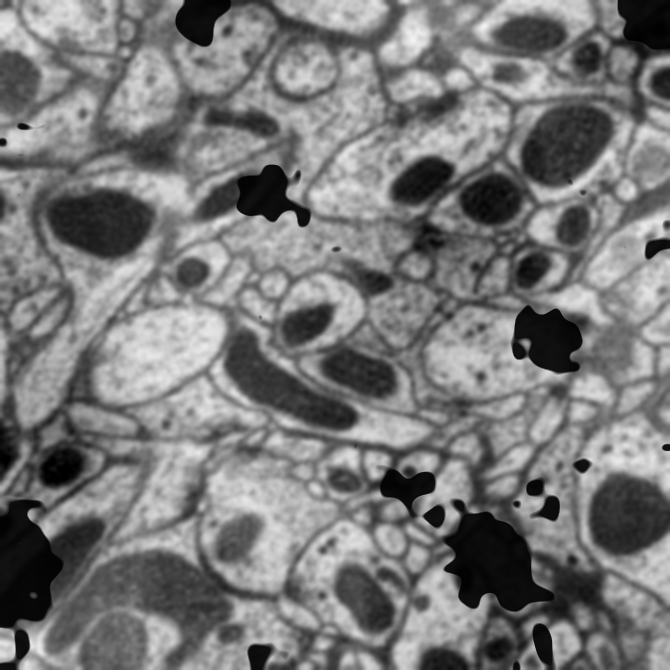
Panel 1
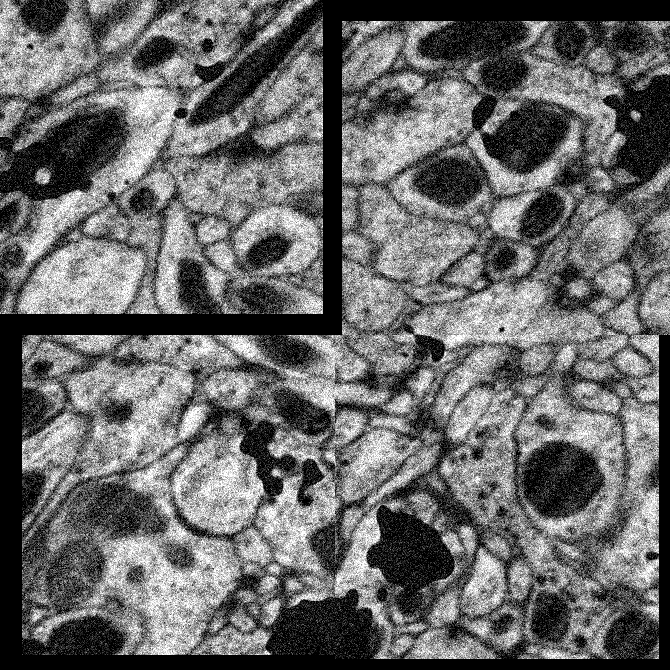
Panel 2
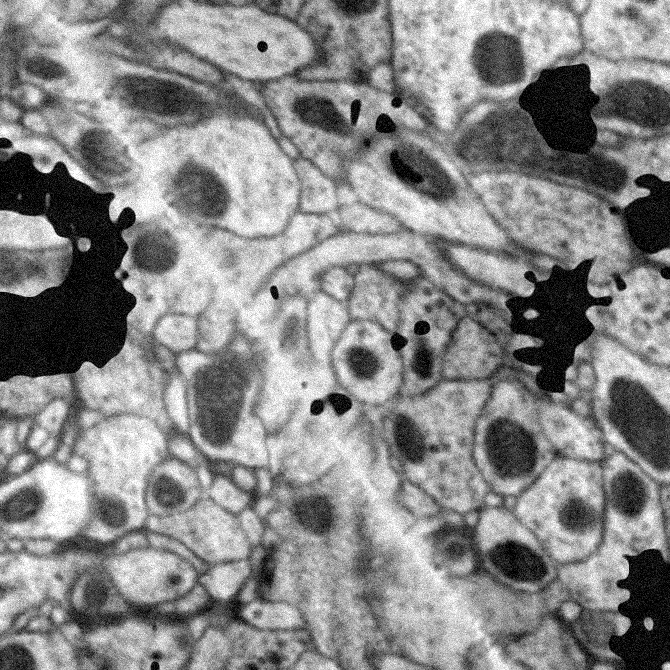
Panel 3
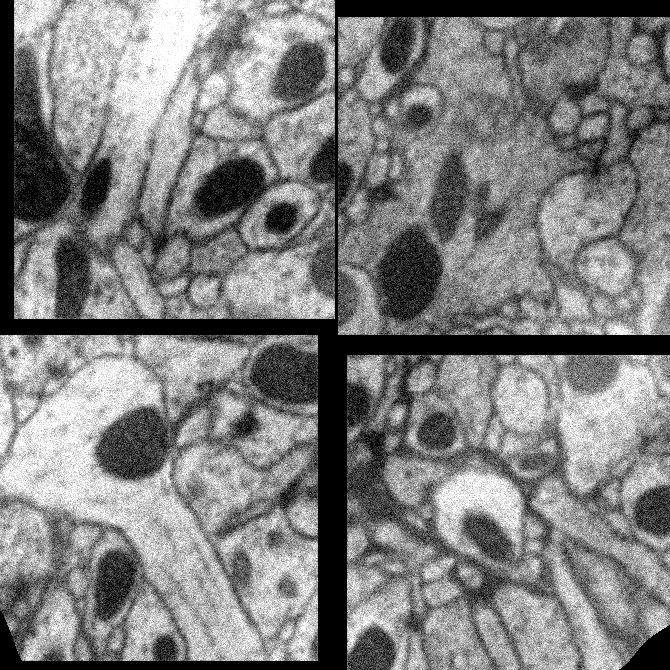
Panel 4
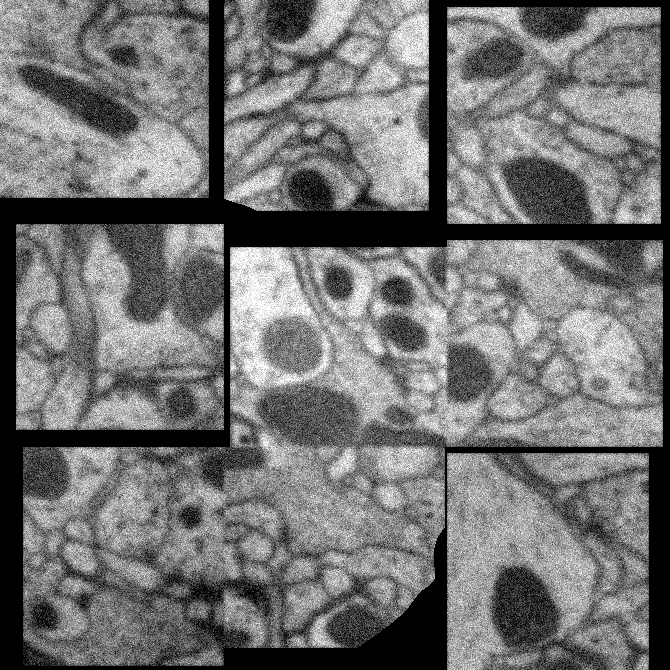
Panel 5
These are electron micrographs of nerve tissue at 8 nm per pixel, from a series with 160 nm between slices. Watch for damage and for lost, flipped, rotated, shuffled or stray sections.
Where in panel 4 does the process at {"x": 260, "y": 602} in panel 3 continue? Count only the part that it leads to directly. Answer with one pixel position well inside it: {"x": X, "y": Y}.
{"x": 609, "y": 408}

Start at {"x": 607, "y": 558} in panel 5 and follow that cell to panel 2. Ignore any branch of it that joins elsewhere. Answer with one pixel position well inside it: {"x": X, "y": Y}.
{"x": 110, "y": 222}

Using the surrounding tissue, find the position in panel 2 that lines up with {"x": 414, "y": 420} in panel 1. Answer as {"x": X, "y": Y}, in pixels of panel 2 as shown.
{"x": 351, "y": 375}

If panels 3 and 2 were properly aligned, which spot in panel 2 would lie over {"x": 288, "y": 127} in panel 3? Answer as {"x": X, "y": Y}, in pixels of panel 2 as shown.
{"x": 40, "y": 230}

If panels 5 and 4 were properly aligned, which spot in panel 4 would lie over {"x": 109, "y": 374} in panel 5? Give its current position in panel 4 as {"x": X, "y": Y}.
{"x": 395, "y": 497}

